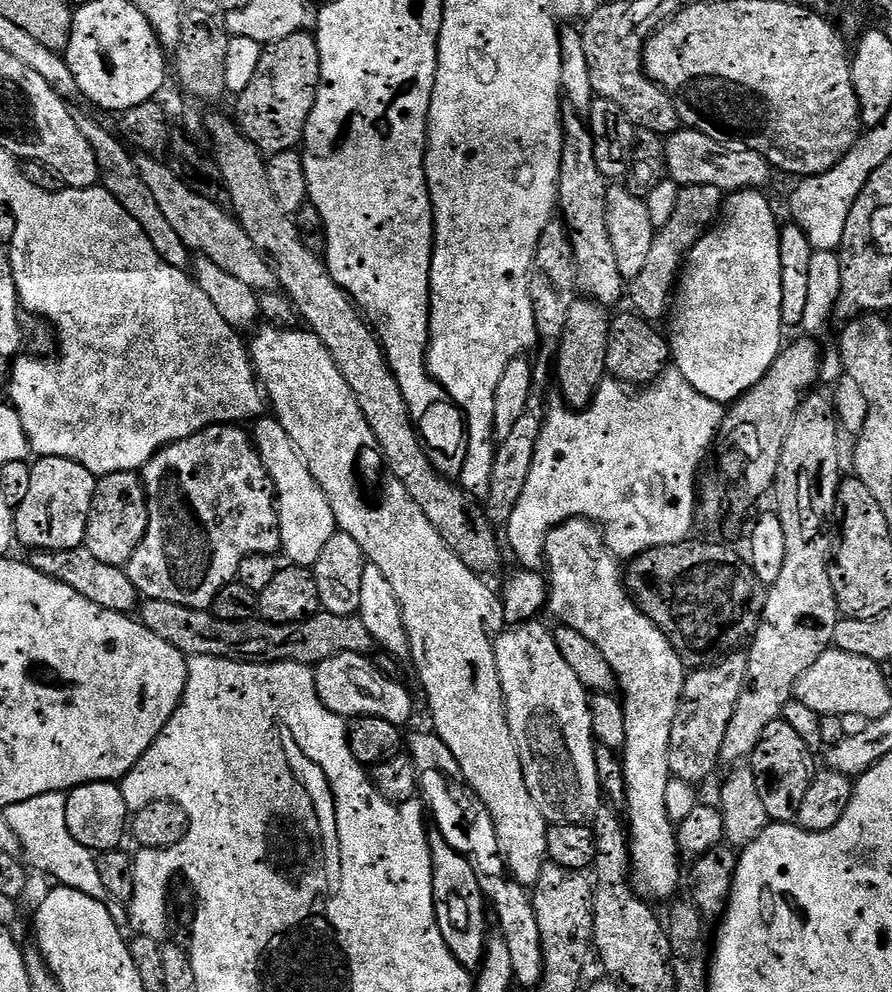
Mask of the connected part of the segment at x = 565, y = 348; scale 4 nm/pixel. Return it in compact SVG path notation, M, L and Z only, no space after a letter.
M577 298L574 306L570 306L570 314L562 317L566 322L566 330L562 334L556 356L556 372L554 368L554 380L560 383L559 399L569 408L587 408L588 403L596 396L600 384L609 375L606 366L606 350L608 349L608 326L610 323L610 312L605 305L596 300Z

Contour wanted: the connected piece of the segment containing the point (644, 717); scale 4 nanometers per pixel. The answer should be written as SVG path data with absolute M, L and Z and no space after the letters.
M567 520L566 522L562 522L548 536L548 541L544 547L544 558L547 564L546 579L547 583L550 585L550 595L547 597L546 605L547 611L552 611L556 616L564 616L563 623L567 625L567 627L578 630L580 634L585 635L586 638L590 638L590 642L594 642L594 644L598 646L598 650L602 651L607 662L610 663L611 670L617 678L619 691L621 693L624 692L624 696L622 695L622 703L625 712L626 738L622 749L622 759L624 762L624 773L626 774L627 794L624 802L625 805L628 804L626 822L629 829L629 852L632 858L630 875L636 893L650 902L657 902L656 900L670 897L677 890L678 882L680 880L680 863L682 863L682 857L680 849L677 846L677 827L675 821L669 818L668 807L666 806L666 789L671 780L671 777L666 775L666 769L668 766L668 747L670 746L671 727L673 726L674 716L677 713L678 702L680 701L681 692L684 689L685 678L688 672L685 664L681 662L680 655L673 650L672 643L665 638L662 632L658 630L652 622L650 622L648 616L637 607L635 600L629 595L625 577L622 575L621 561L610 551L610 549L608 549L608 543L604 540L604 534L599 524L594 524L590 520Z

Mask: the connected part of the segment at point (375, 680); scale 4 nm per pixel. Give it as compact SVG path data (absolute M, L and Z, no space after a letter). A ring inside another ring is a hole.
M343 652L315 665L318 698L324 703L326 710L345 718L373 716L386 718L386 722L397 726L404 726L412 716L411 694L398 681L391 680L384 672L379 672L368 659L367 655Z

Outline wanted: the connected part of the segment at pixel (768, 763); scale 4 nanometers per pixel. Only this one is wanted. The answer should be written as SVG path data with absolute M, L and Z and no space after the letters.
M782 718L766 726L766 731L762 733L762 742L758 742L750 757L750 767L757 780L758 794L766 806L769 821L790 824L799 817L802 798L812 784L812 760L814 754L794 731L794 726L790 726Z

